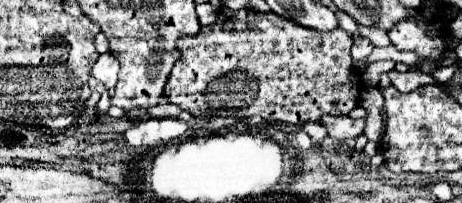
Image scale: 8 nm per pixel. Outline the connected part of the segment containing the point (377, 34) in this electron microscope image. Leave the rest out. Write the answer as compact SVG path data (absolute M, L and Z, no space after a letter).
M358 25L358 29L360 34L363 37L368 38L375 45L375 47L387 47L391 45L391 41L385 31L378 28L372 30L369 27L364 27L362 25Z

